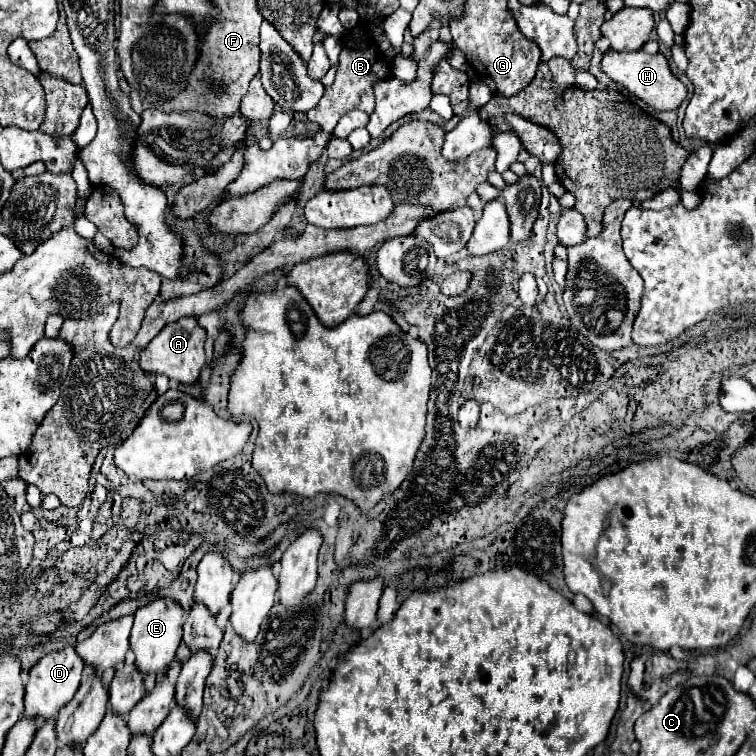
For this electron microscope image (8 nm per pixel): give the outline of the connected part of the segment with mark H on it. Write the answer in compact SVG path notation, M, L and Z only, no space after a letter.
M608 51L602 59L602 71L622 87L626 87L630 93L640 97L644 103L648 103L656 111L674 111L680 107L680 103L686 99L688 89L680 79L674 77L674 73L668 67L668 61L662 53L648 55L644 51L634 53L620 53L620 51Z

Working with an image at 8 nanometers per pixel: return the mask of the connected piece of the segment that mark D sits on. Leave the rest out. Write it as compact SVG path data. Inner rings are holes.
M72 645L64 647L62 651L52 651L44 655L32 669L30 669L30 679L26 683L26 711L24 717L36 717L36 719L56 719L58 711L74 697L78 685L80 685L80 675L84 669L84 661L80 655L74 651Z

